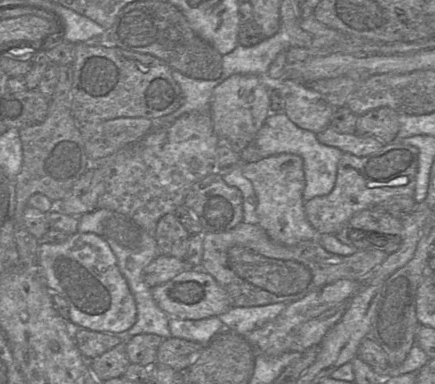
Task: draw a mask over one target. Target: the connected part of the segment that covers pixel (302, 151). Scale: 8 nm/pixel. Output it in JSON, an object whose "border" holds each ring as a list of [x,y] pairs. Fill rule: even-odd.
{"border":[[[271,112],[252,143],[258,149],[261,158],[284,153],[295,154],[302,158],[305,176],[303,198],[305,201],[327,195],[333,190],[338,162],[343,152],[336,147],[320,143],[317,139],[317,133],[299,128],[285,112]]]}

